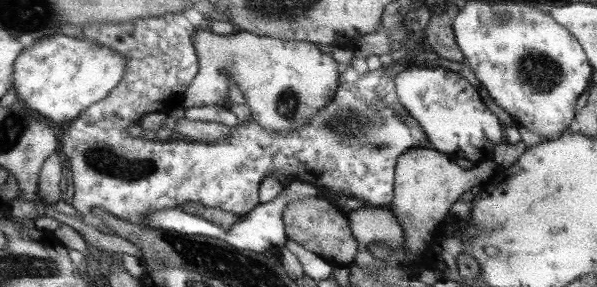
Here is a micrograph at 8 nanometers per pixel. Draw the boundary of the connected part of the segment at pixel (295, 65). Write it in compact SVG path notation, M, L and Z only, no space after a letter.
M197 28L193 34L193 46L198 58L198 72L187 87L183 107L214 106L229 94L231 80L235 80L243 92L247 106L250 106L252 119L268 131L289 133L310 124L313 117L335 98L338 92L341 74L338 61L328 53L323 53L317 45L307 41L292 41L241 31L236 34L219 35L211 29Z

